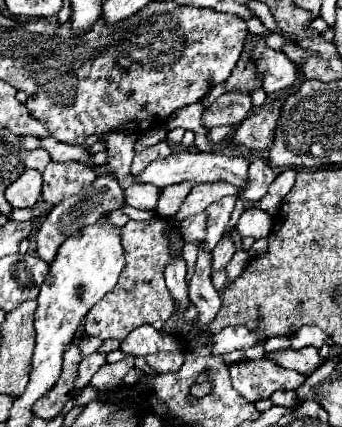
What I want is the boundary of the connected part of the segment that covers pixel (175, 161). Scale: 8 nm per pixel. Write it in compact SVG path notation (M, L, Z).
M173 152L165 160L157 160L151 166L145 168L145 174L135 176L137 182L151 182L159 188L165 188L169 184L179 184L183 180L193 180L193 182L229 182L243 190L247 186L247 174L249 170L249 160L243 156L225 156L225 154L203 154L203 152Z

